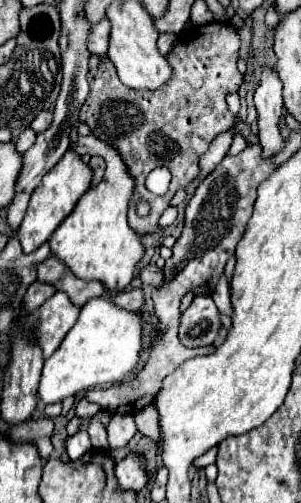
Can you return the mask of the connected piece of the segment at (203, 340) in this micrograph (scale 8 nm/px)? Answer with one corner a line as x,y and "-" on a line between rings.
210,295
194,297
192,305
180,317
180,341
186,347
212,345
218,335
218,307

